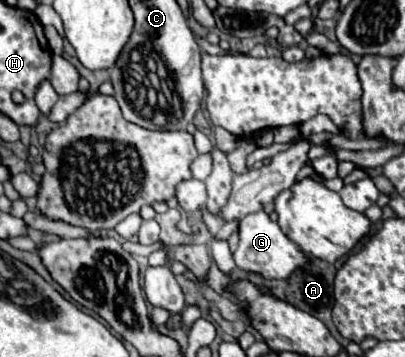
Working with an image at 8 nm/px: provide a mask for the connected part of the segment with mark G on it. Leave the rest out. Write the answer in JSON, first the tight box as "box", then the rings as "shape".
{"box":[234,211,310,279],"shape":[[[258,211],[240,219],[240,243],[234,251],[234,261],[238,269],[256,271],[264,279],[290,279],[298,267],[306,267],[306,263],[310,263],[310,255],[306,255],[296,243],[290,243],[286,233],[268,217],[268,213]]]}

